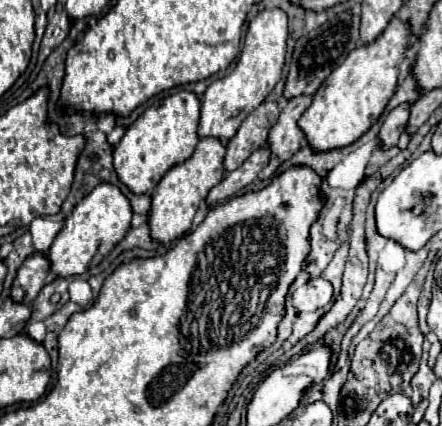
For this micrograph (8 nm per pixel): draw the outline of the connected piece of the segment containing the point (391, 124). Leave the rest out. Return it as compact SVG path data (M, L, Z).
M401 104L397 108L393 108L383 126L381 126L381 132L379 132L379 138L381 142L385 144L385 148L391 148L397 144L399 136L403 134L403 130L407 128L407 120L409 120L409 112L411 112L411 104Z

